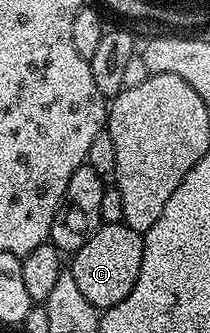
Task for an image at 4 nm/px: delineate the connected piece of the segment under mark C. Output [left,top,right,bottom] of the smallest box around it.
[71,223,145,311]

